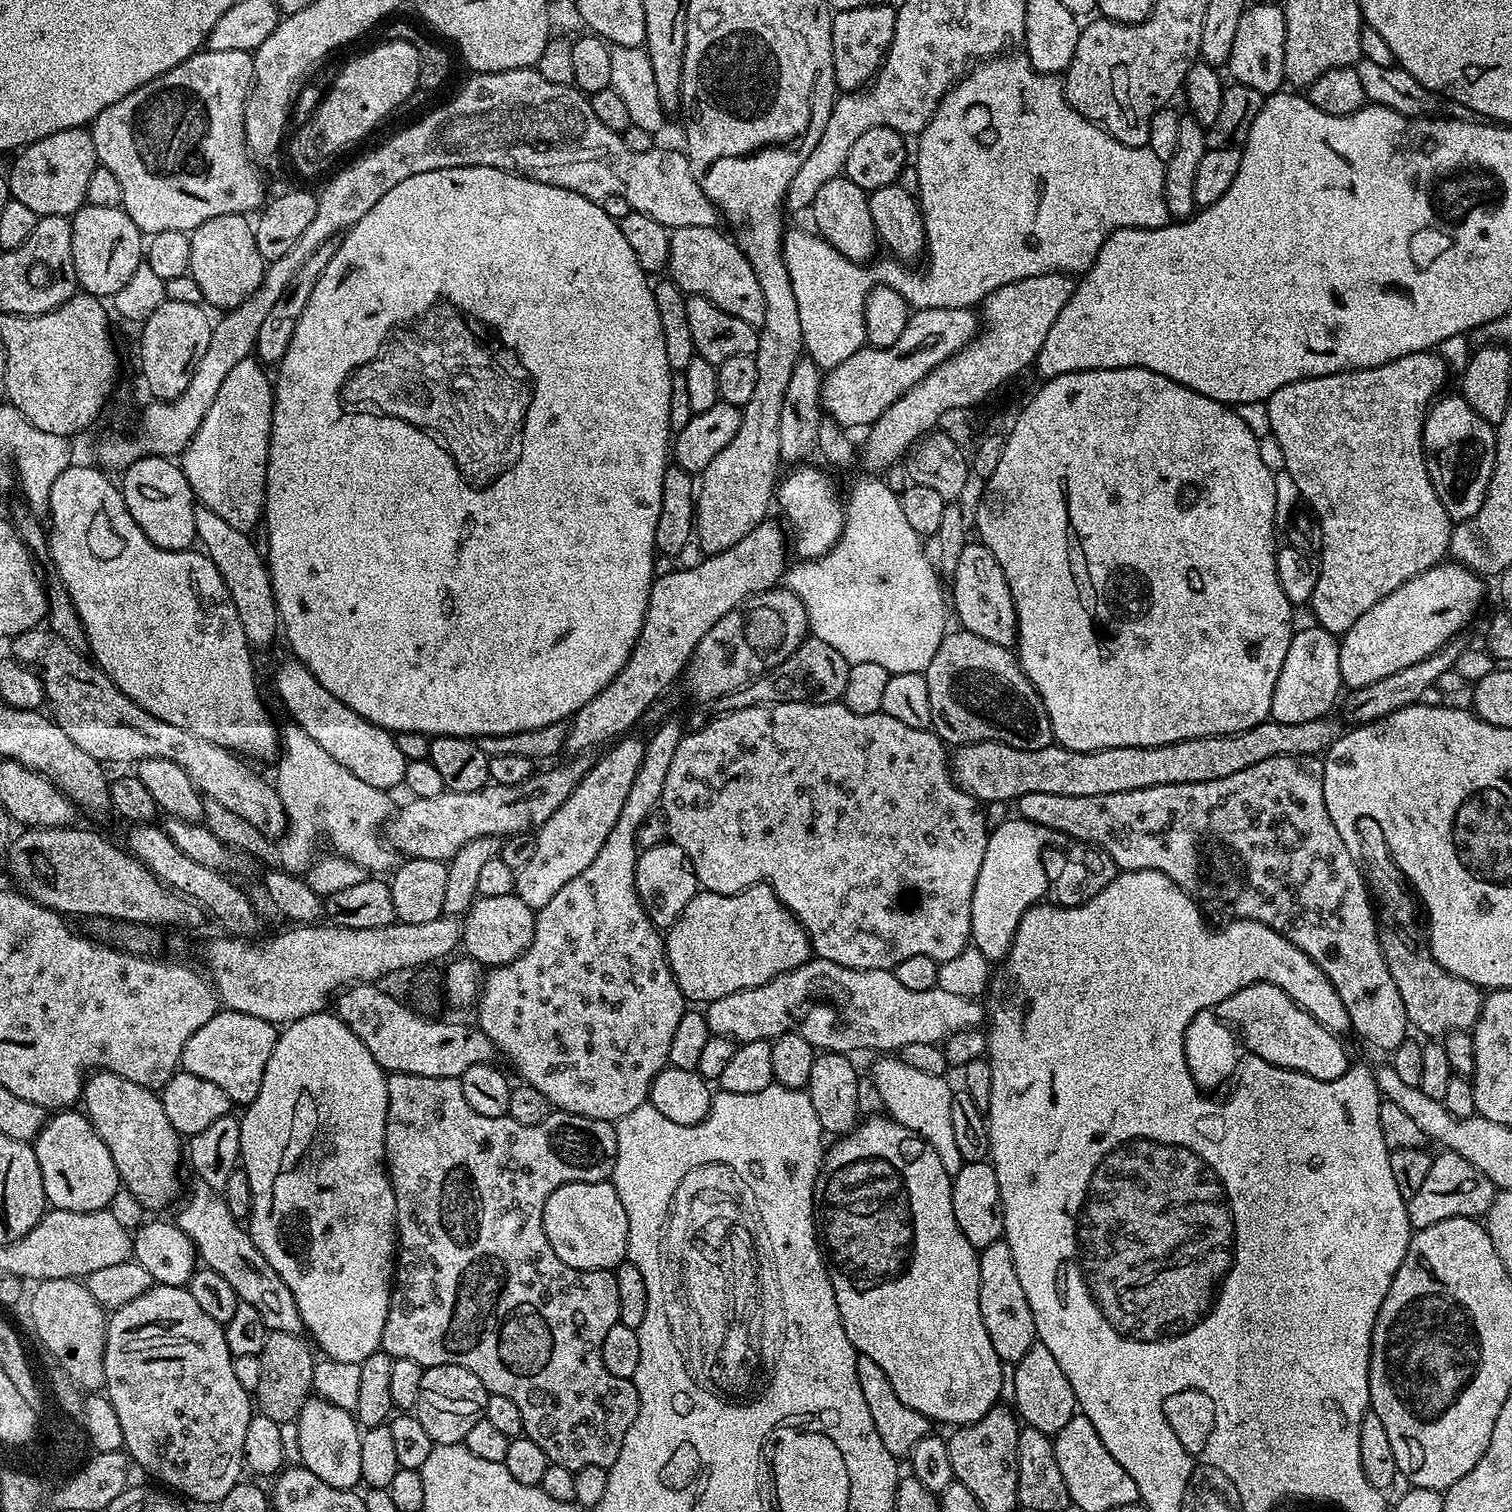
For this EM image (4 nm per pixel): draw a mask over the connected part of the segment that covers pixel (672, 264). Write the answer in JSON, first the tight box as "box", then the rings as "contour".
{"box":[667,226,766,325],"contour":[[[682,226],[670,235],[670,258],[668,259],[667,275],[680,287],[681,292],[688,296],[705,296],[714,302],[726,314],[734,314],[734,318],[742,318],[742,322],[760,325],[766,318],[766,301],[762,298],[762,286],[758,286],[758,278],[744,252],[731,235],[723,236],[719,227]]]}

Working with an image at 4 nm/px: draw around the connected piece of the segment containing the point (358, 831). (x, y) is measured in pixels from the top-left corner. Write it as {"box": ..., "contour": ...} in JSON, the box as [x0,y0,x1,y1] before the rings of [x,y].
{"box":[274,722,394,870],"contour":[[[291,722],[285,724],[285,728],[282,728],[282,751],[275,765],[277,768],[274,787],[279,792],[288,814],[287,835],[300,840],[301,846],[308,848],[312,844],[311,836],[315,832],[321,832],[332,843],[331,851],[335,855],[344,856],[367,870],[378,867],[380,860],[386,859],[389,852],[387,847],[380,848],[380,840],[382,844],[382,829],[394,812],[392,800],[388,797],[391,795],[385,789],[370,786],[362,782],[362,778],[350,774],[350,770],[346,770],[342,762],[334,762],[334,758],[330,758],[330,754],[326,754],[326,750],[322,750],[322,746],[318,746],[318,742],[314,742],[314,738],[310,738],[310,734],[302,730],[302,726]]]}

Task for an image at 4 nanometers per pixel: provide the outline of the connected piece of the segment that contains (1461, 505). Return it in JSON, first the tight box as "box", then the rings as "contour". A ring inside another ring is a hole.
{"box":[1424,394,1496,522],"contour":[[[1444,394],[1433,403],[1424,420],[1424,455],[1434,490],[1454,522],[1478,514],[1496,461],[1496,428],[1478,414],[1463,396]]]}

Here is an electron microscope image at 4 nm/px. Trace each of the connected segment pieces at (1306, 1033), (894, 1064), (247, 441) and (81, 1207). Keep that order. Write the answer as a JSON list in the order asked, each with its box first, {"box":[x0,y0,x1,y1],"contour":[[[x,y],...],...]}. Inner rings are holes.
[{"box":[1214,983,1350,1081],"contour":[[[1251,983],[1250,986],[1242,987],[1241,990],[1235,991],[1229,998],[1217,1004],[1214,1011],[1218,1019],[1238,1029],[1241,1043],[1243,1047],[1245,1044],[1248,1048],[1246,1050],[1251,1055],[1258,1056],[1271,1065],[1290,1069],[1291,1072],[1300,1072],[1305,1077],[1318,1081],[1332,1081],[1334,1078],[1341,1077],[1350,1067],[1346,1048],[1340,1042],[1341,1037],[1318,1023],[1309,1012],[1293,1002],[1281,987],[1274,986],[1273,983]]]},{"box":[872,1058,963,1177],"contour":[[[880,1058],[876,1069],[872,1072],[872,1080],[876,1083],[876,1092],[884,1103],[883,1111],[891,1119],[897,1120],[911,1132],[917,1132],[924,1141],[942,1158],[942,1166],[946,1166],[948,1175],[954,1177],[963,1166],[962,1154],[958,1154],[958,1146],[954,1142],[954,1129],[950,1127],[950,1106],[953,1089],[948,1089],[947,1079],[934,1074],[922,1074],[922,1070],[914,1070],[899,1058]]]},{"box":[178,358,274,534],"contour":[[[249,358],[226,374],[206,418],[202,418],[202,426],[178,460],[197,501],[234,529],[249,534],[261,527],[266,498],[274,384],[264,372],[265,365]]]},{"box":[34,1110,122,1212],"contour":[[[60,1110],[49,1115],[43,1130],[35,1138],[34,1147],[42,1170],[44,1193],[52,1208],[71,1212],[103,1212],[122,1186],[114,1158],[110,1158],[110,1150],[106,1150],[106,1142],[98,1138],[83,1111]]]}]

